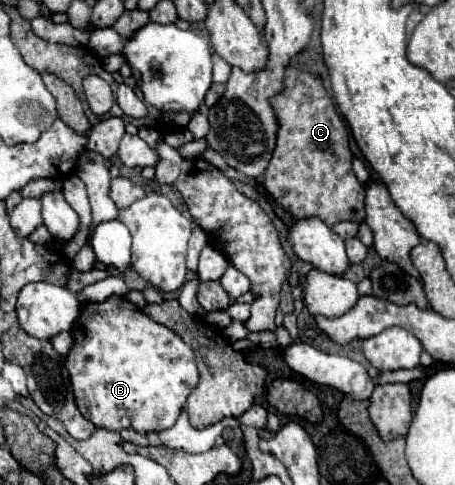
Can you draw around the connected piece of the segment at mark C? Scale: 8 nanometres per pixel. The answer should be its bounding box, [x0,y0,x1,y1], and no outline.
[264,67,364,227]

